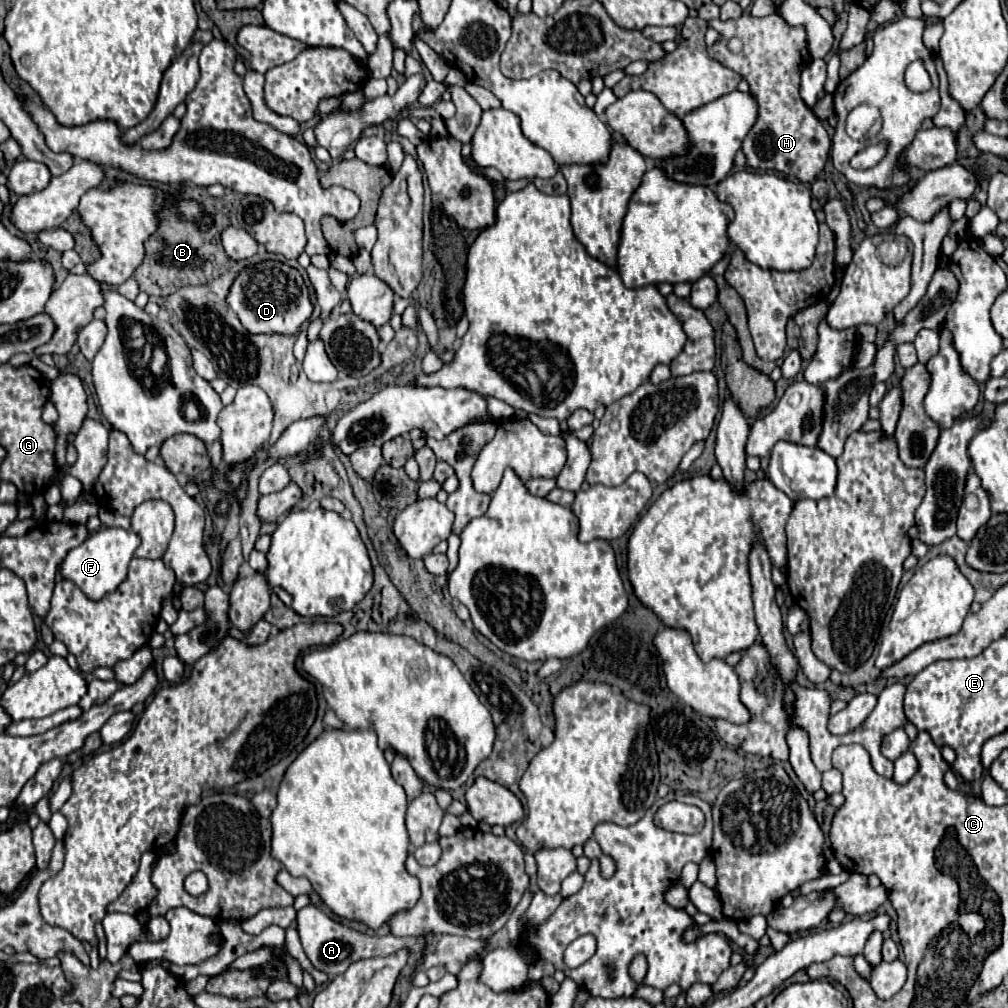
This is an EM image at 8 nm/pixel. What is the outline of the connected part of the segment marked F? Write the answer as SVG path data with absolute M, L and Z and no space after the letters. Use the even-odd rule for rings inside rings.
M103 527L91 533L79 547L71 549L59 565L59 571L65 579L73 581L91 601L99 601L107 593L115 591L123 583L123 579L127 579L127 567L139 543L141 539L133 531L125 531L119 527Z

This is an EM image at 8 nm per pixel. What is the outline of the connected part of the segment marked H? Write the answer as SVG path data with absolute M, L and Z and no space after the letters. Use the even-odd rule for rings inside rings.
M743 13L735 21L713 19L709 21L709 27L721 35L717 43L707 47L709 57L737 71L749 83L749 91L759 105L759 119L743 141L747 165L761 171L773 169L797 177L801 183L811 183L827 163L831 139L815 113L799 97L799 75L805 59L811 59L807 33L803 27L787 25L777 13L767 17ZM731 37L739 37L743 41L743 49L739 53L731 53L727 49L727 41Z

